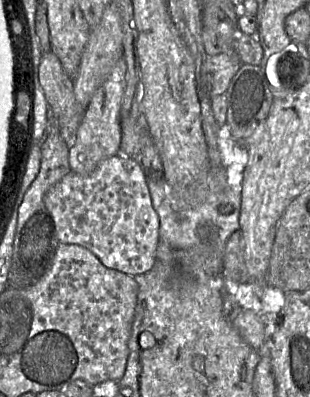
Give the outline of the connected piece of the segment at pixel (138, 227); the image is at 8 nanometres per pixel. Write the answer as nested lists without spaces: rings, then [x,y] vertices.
[[[117,154],[102,160],[89,176],[71,171],[43,197],[60,243],[77,244],[91,251],[108,268],[139,278],[154,265],[159,244],[159,218],[154,210],[147,177],[136,158]]]

